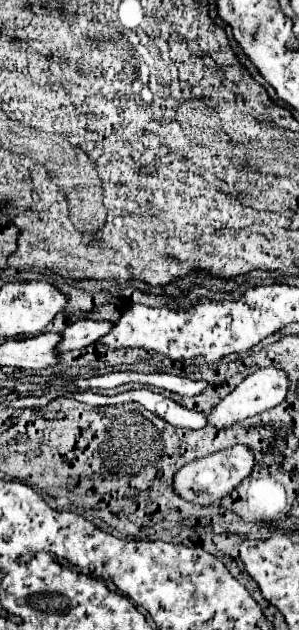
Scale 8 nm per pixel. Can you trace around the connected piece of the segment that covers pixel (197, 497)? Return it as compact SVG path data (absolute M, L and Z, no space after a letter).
M236 444L232 448L220 450L220 452L212 452L200 460L194 460L190 464L186 464L184 468L180 468L174 476L174 488L176 492L194 504L214 504L218 498L224 498L226 494L230 494L254 468L254 454L248 446L244 444Z

